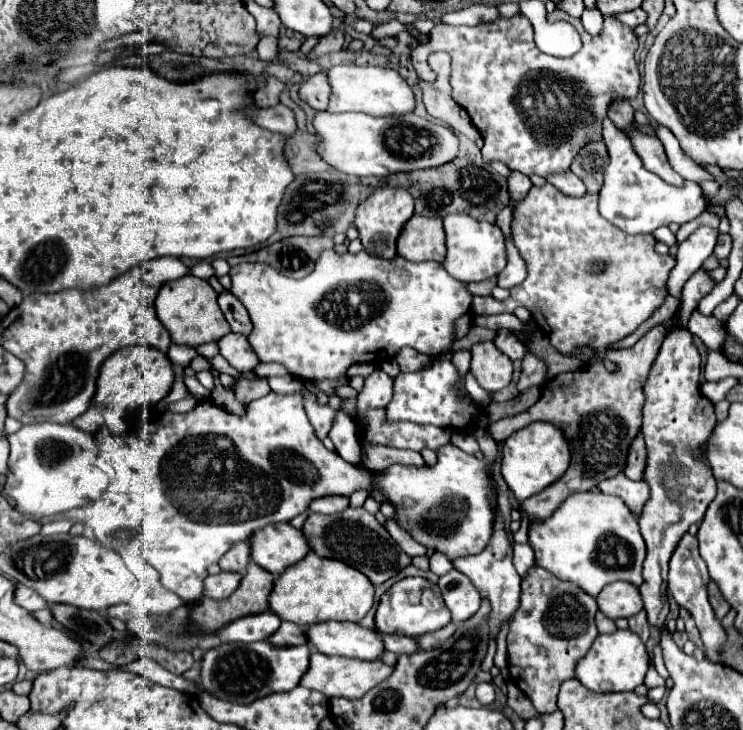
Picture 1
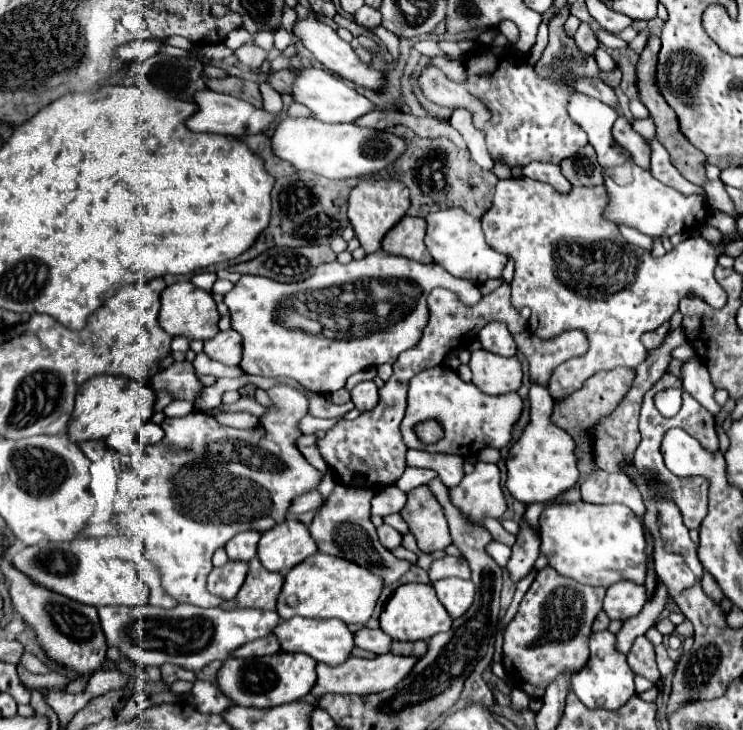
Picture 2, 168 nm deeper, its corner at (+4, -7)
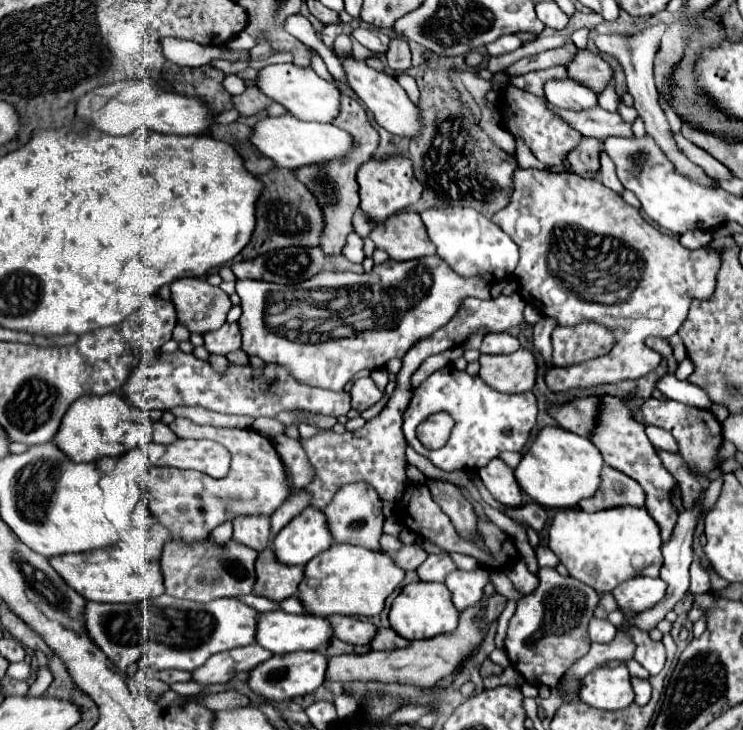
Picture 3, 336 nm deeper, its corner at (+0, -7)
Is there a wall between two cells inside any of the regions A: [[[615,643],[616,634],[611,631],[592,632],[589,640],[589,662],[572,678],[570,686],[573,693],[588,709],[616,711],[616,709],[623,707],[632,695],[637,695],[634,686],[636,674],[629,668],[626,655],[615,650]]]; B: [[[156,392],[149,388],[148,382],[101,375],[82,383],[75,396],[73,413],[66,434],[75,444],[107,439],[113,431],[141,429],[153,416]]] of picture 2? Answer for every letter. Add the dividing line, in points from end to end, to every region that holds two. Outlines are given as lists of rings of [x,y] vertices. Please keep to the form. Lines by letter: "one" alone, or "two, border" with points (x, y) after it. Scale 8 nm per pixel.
A: one
B: one

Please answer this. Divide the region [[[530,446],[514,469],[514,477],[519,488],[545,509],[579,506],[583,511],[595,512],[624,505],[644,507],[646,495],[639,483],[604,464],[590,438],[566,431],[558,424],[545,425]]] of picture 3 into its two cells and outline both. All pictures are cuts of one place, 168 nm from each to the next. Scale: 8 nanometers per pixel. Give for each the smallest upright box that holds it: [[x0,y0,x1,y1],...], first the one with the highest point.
[[514,424,604,510],[578,464,645,512]]

